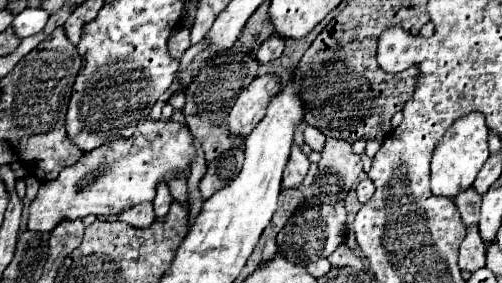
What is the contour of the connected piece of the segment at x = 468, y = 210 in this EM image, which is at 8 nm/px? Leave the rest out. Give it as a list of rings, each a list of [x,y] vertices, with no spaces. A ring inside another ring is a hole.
[[[467,188],[465,192],[457,194],[453,202],[455,202],[455,206],[459,208],[465,226],[477,224],[477,212],[479,212],[479,208],[481,208],[481,196],[479,196],[473,188]]]

